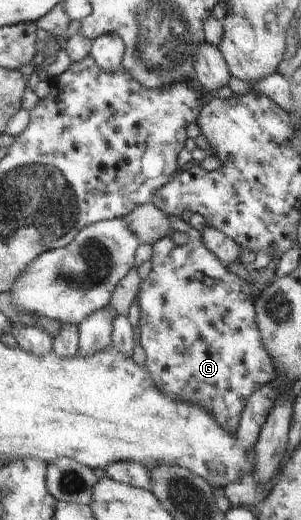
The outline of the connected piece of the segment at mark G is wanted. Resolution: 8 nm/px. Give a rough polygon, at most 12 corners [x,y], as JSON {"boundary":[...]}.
{"boundary":[[201,230],[152,245],[139,342],[233,436],[274,381],[245,280]]}

